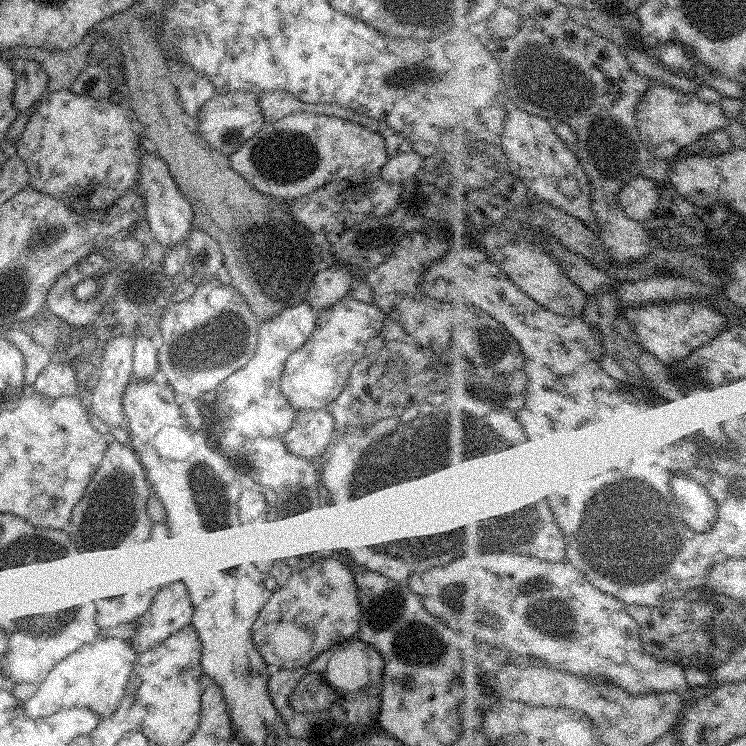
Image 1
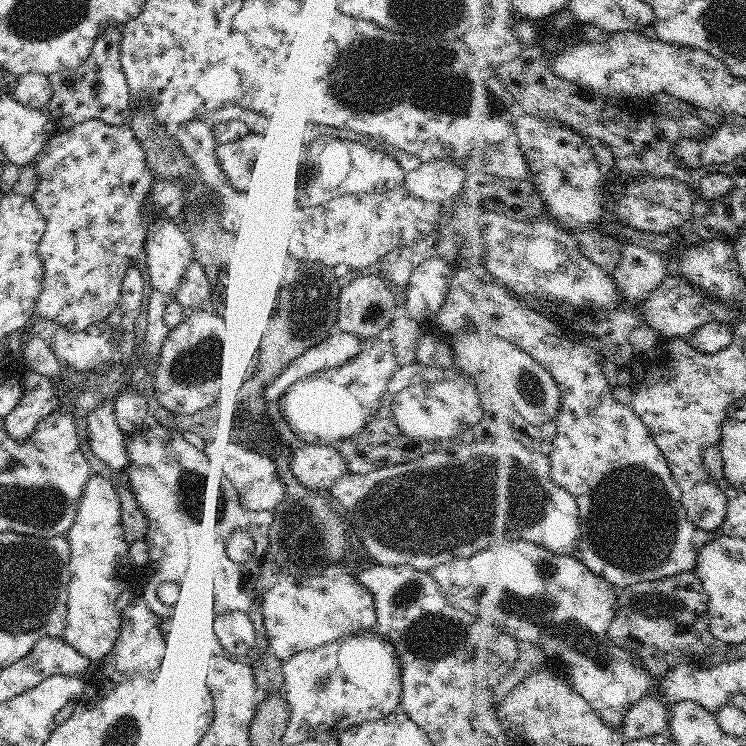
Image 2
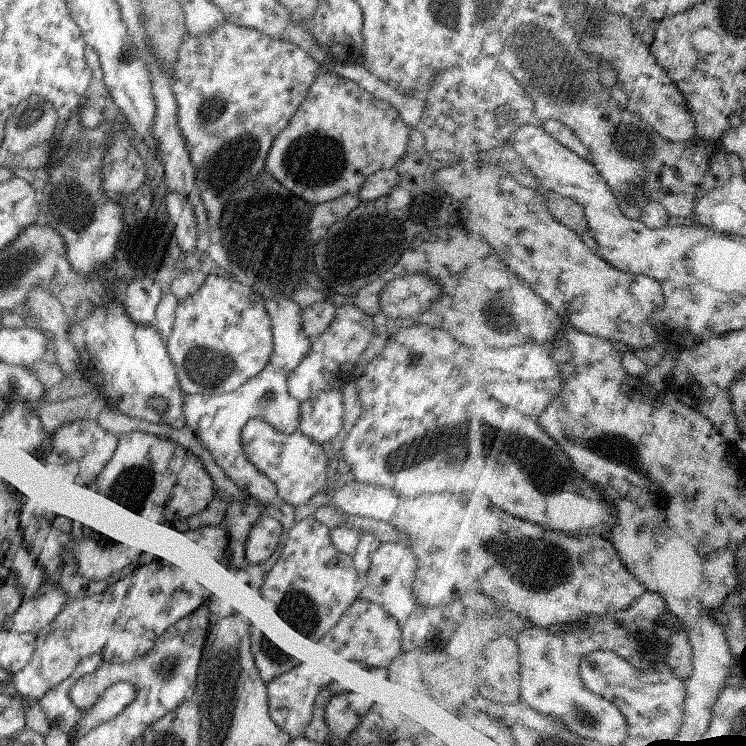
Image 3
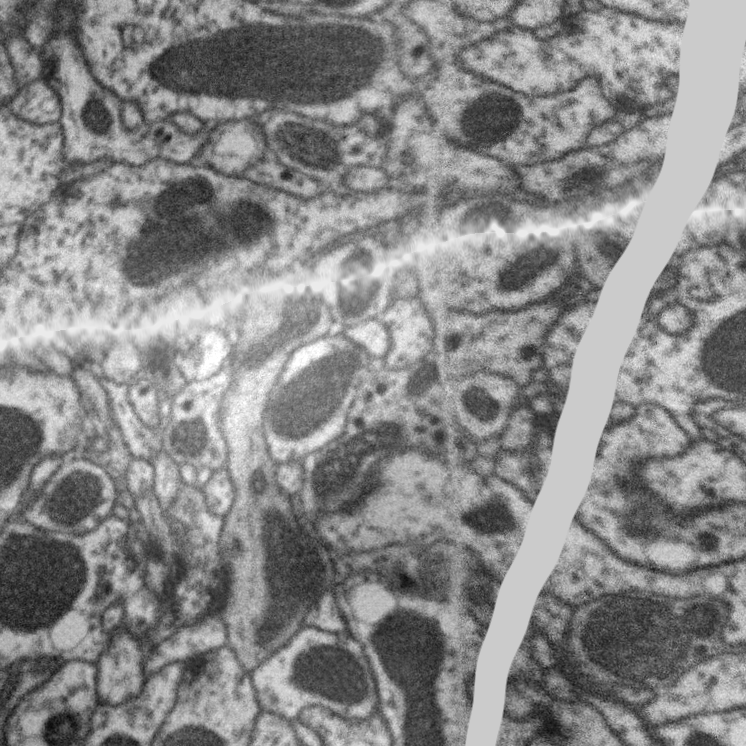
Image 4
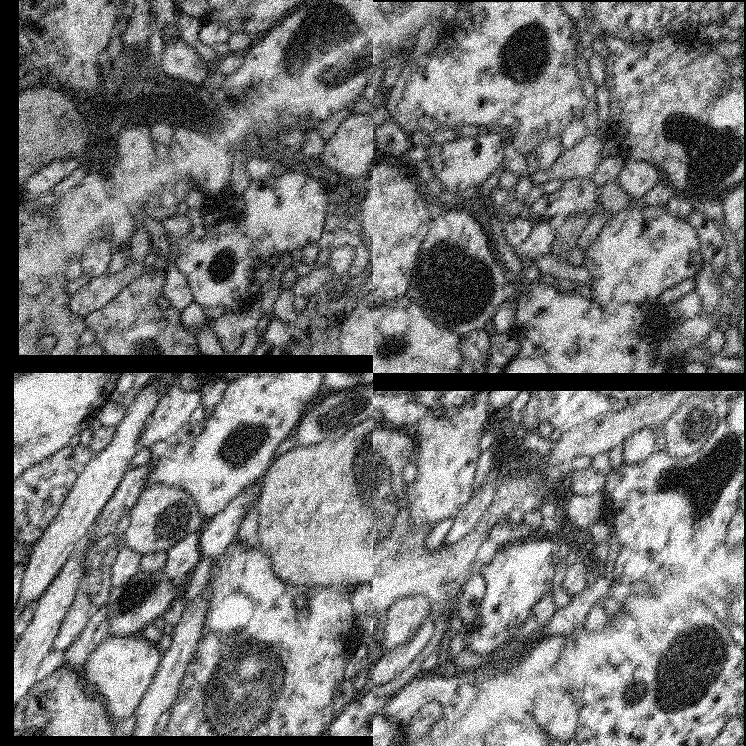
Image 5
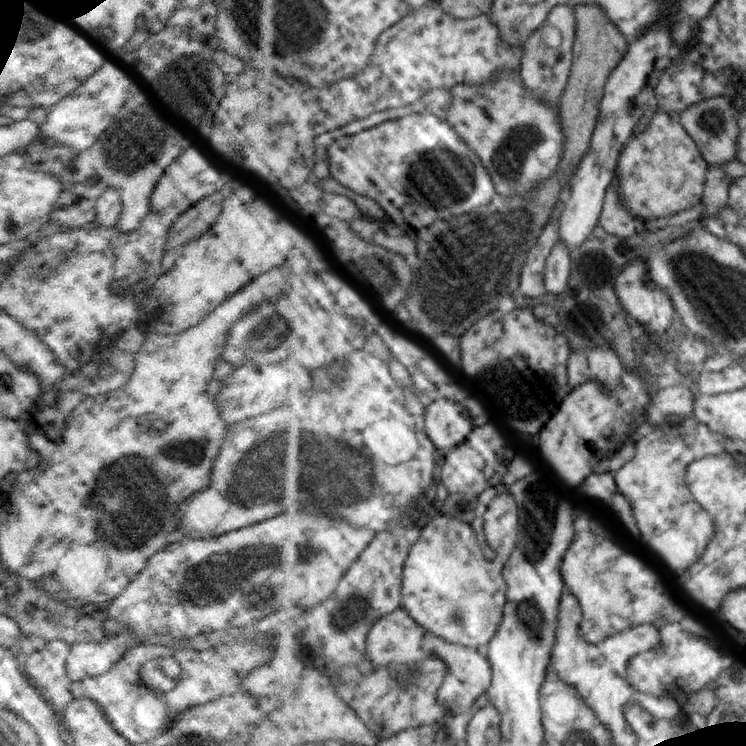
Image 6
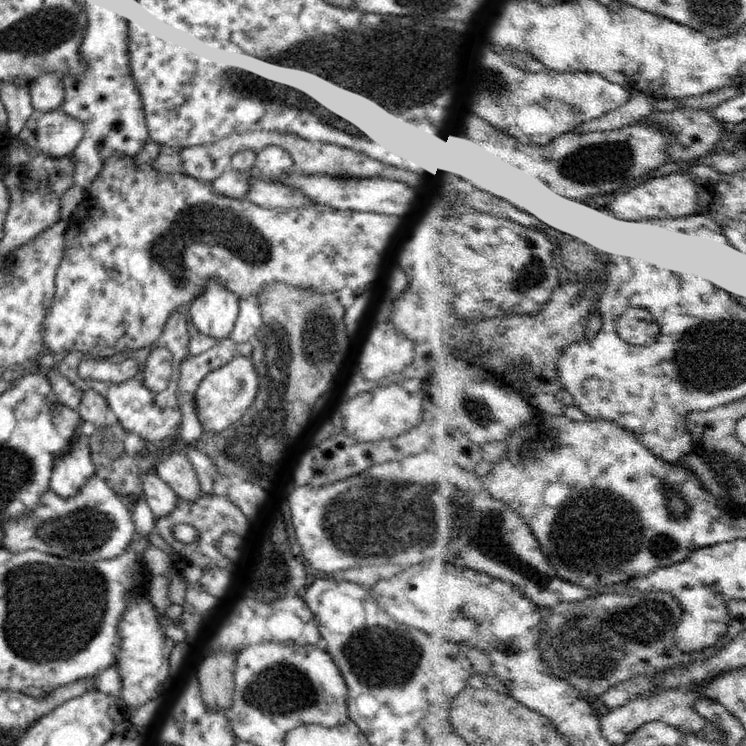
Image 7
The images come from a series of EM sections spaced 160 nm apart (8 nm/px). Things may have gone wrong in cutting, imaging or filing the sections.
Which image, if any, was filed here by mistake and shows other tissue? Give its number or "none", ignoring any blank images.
5

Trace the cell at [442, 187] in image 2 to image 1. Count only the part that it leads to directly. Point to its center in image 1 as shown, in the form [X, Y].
[398, 169]

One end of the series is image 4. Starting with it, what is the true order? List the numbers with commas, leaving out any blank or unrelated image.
4, 7, 2, 1, 6, 3

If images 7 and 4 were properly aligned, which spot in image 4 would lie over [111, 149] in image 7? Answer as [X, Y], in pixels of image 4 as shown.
[81, 133]

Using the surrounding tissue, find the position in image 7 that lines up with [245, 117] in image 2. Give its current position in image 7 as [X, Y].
[272, 135]

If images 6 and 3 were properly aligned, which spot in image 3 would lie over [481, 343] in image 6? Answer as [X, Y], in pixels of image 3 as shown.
[254, 318]

